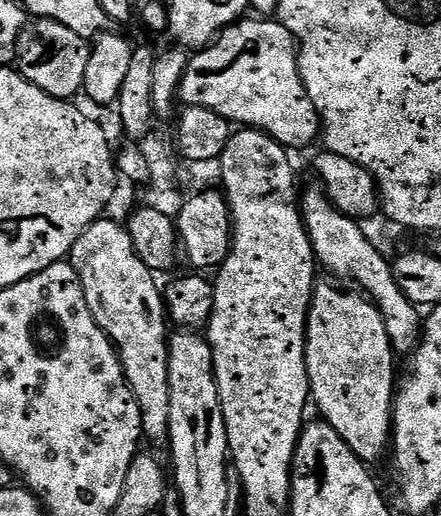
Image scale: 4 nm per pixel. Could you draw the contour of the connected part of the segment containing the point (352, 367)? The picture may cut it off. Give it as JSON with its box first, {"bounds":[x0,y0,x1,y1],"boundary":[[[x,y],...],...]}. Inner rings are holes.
{"bounds":[304,283,398,462],"boundary":[[[317,283],[308,307],[304,361],[310,400],[324,415],[321,416],[323,423],[334,426],[342,442],[346,442],[360,460],[373,462],[383,456],[385,459],[390,448],[392,406],[398,387],[398,356],[375,304],[359,290],[347,292],[344,289],[347,287],[332,284]]]}

